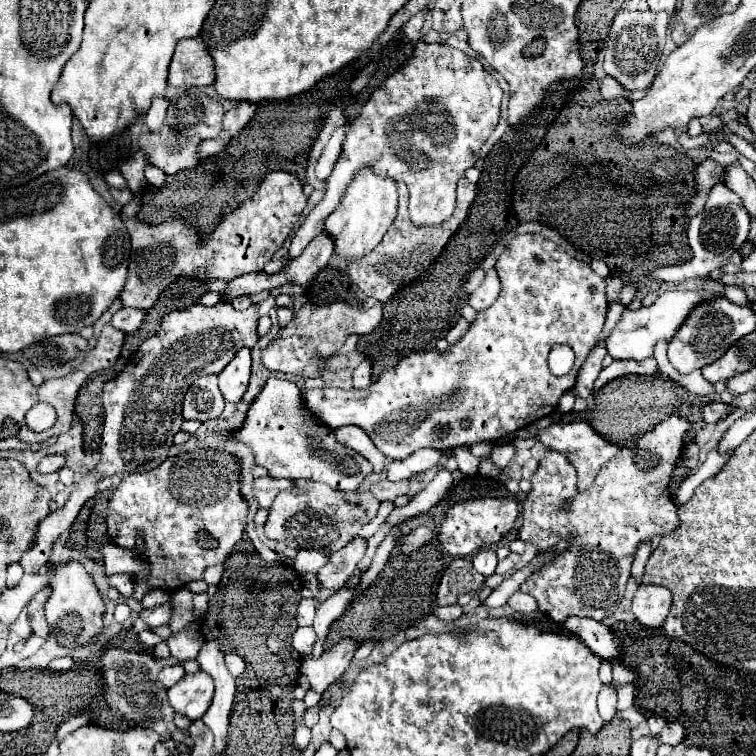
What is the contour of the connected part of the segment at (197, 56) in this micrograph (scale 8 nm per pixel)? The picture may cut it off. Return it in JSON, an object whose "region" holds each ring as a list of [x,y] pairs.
{"region":[[[201,37],[181,39],[175,47],[169,65],[169,85],[173,87],[199,87],[213,85],[213,59],[205,49]]]}

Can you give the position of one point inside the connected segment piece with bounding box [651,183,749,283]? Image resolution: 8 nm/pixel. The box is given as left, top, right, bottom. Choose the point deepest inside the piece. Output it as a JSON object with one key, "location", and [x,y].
{"location":[722,228]}

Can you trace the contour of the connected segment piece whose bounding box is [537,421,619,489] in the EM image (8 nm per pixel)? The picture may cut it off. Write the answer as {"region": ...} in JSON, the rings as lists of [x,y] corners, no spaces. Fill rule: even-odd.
{"region":[[[577,421],[577,423],[553,423],[553,425],[539,430],[537,438],[547,449],[555,449],[555,451],[563,453],[573,463],[573,467],[577,469],[577,489],[591,487],[591,483],[597,477],[597,471],[619,451],[617,445],[607,443],[601,435],[597,435],[583,421]]]}

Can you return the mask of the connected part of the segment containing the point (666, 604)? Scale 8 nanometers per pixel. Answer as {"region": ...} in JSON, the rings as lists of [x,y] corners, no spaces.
{"region":[[[641,585],[633,597],[633,615],[641,625],[661,627],[671,609],[671,591],[659,585]]]}

